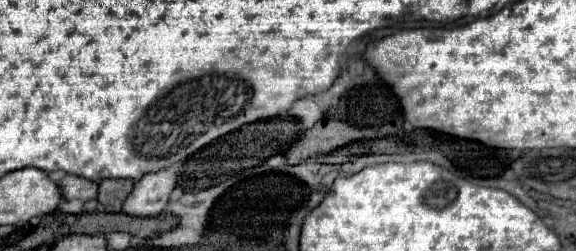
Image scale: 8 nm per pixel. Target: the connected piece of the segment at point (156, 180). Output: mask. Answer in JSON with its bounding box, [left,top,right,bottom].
[123,165,179,217]

